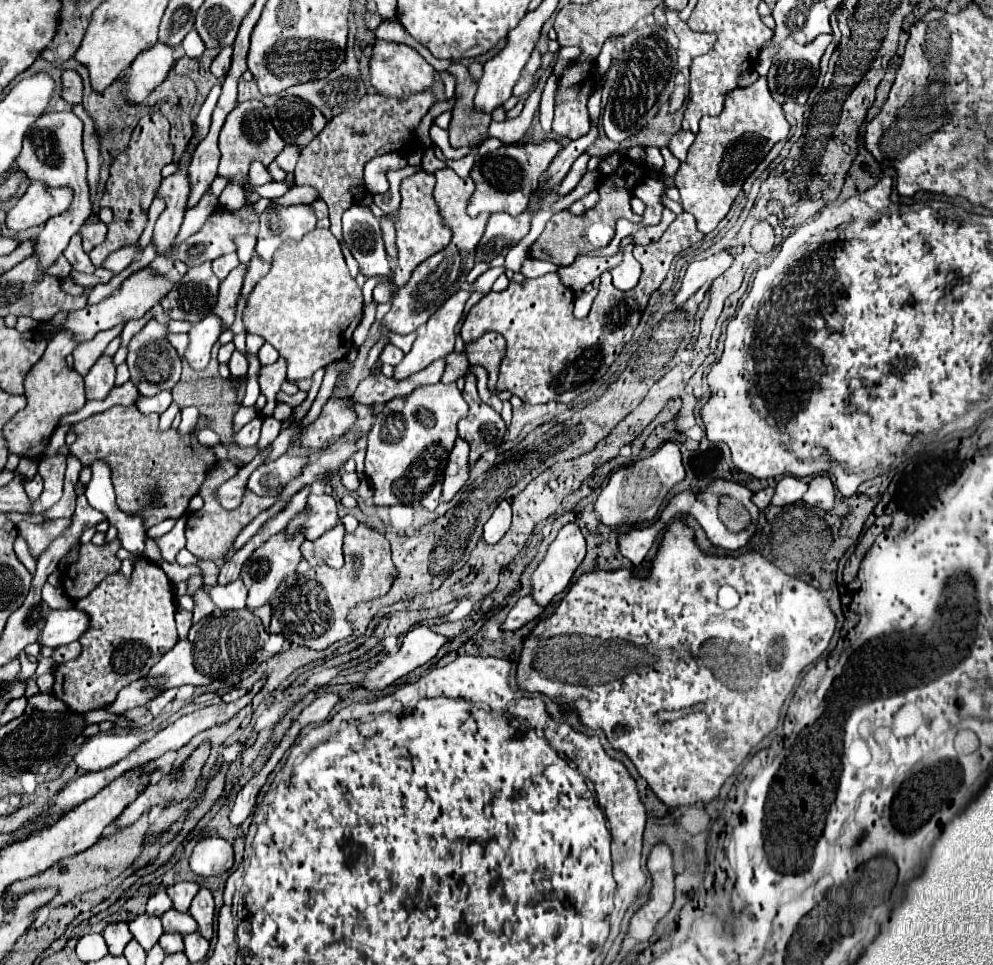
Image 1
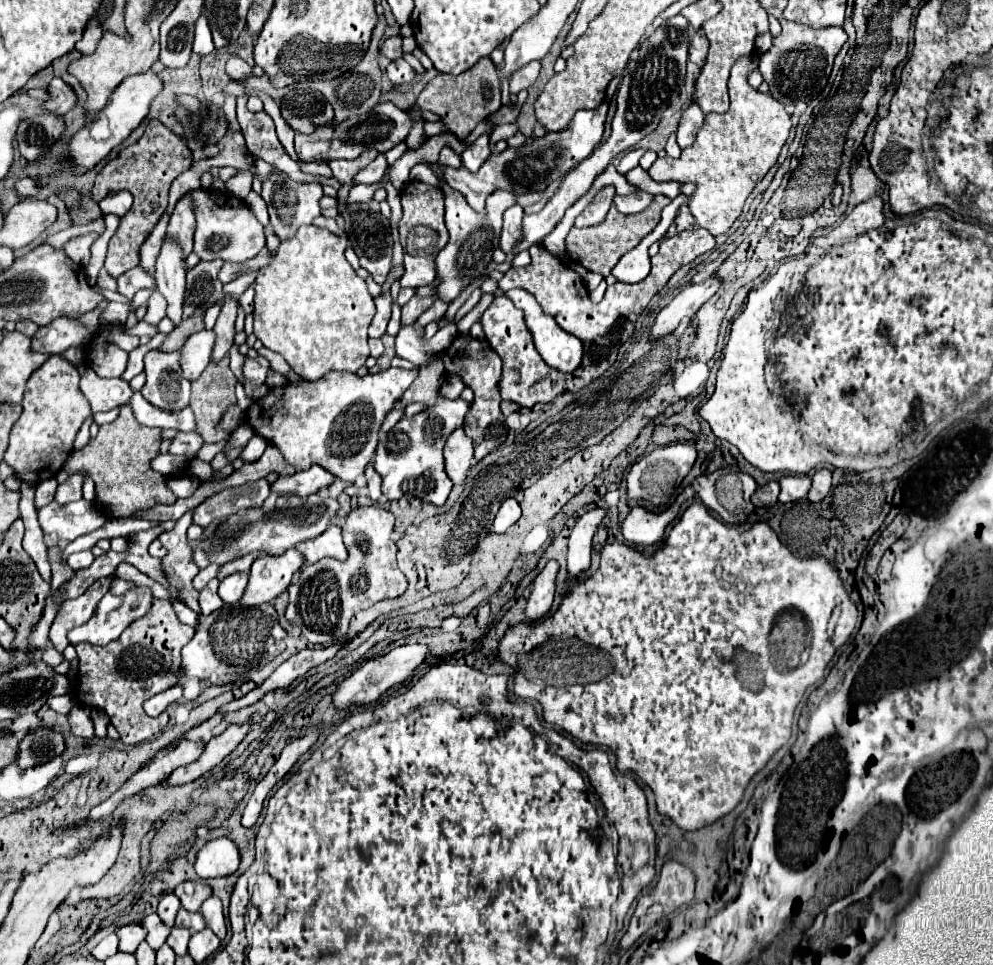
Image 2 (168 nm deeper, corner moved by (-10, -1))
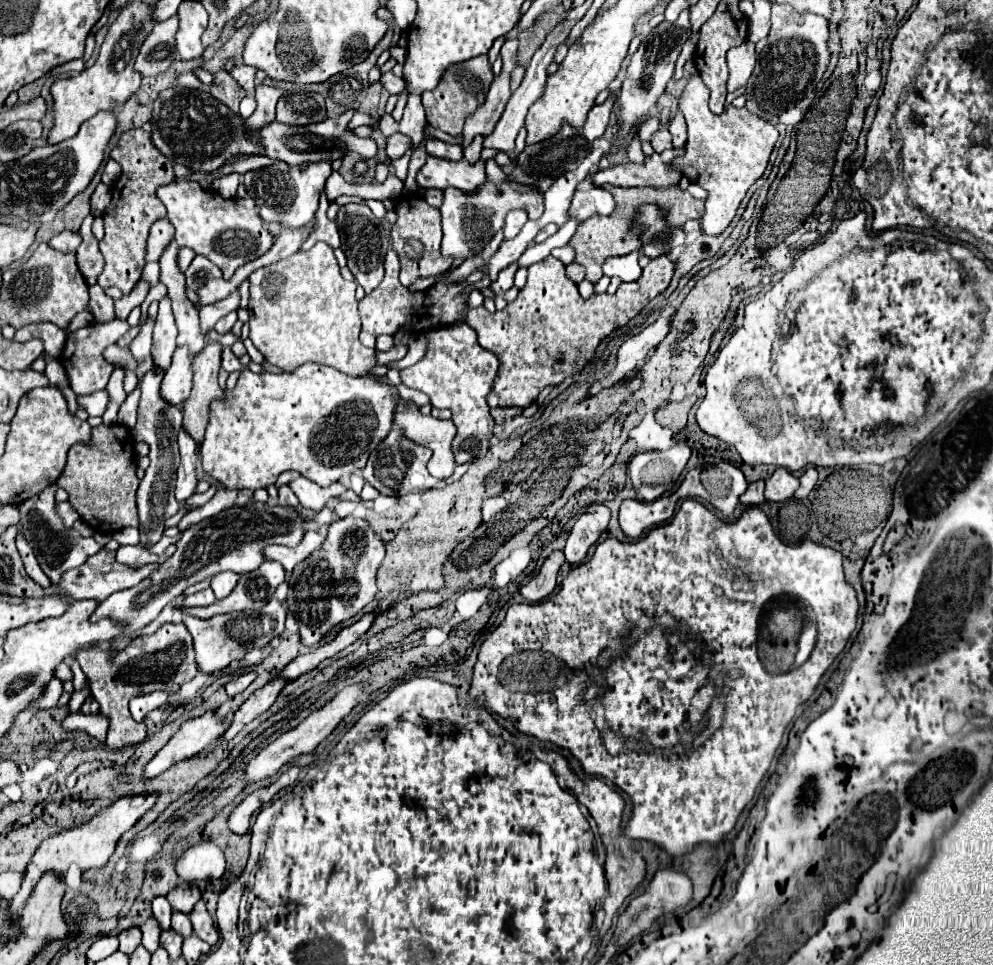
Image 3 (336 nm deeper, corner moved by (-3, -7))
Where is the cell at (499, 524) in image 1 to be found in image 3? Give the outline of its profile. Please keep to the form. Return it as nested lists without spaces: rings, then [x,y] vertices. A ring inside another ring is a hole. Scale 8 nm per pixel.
[[[494,497],[494,499],[488,499],[484,505],[482,505],[482,517],[484,517],[484,523],[490,523],[494,519],[496,513],[504,511],[506,507],[506,499],[504,497]]]

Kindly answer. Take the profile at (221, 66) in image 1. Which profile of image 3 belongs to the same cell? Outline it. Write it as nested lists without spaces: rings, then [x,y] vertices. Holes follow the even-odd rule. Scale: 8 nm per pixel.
[[[236,65],[230,75],[236,79],[236,83],[248,93],[248,95],[254,95],[254,75],[256,75],[256,67],[248,67],[248,65]]]

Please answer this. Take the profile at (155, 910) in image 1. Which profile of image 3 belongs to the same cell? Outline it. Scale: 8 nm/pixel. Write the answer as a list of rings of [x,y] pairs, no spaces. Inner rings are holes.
[[[156,897],[152,901],[152,913],[156,917],[156,921],[160,923],[160,927],[166,931],[170,929],[170,913],[172,913],[172,907],[170,903],[166,901],[166,897]]]

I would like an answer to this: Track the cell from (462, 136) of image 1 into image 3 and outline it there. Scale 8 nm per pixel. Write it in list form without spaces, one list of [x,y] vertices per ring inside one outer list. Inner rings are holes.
[[[480,55],[480,57],[474,57],[470,61],[448,67],[440,85],[434,91],[422,93],[422,105],[426,109],[428,125],[434,127],[434,129],[440,129],[440,131],[444,131],[452,137],[460,135],[466,117],[470,117],[484,103],[486,91],[490,89],[492,81],[494,81],[494,73],[490,69],[490,63],[488,63],[486,55]]]

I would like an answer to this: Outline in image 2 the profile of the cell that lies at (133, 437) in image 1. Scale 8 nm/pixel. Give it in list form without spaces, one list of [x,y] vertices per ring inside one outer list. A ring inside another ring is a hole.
[[[125,405],[113,423],[101,425],[97,437],[89,439],[83,449],[71,453],[63,469],[67,473],[79,473],[85,469],[95,481],[97,505],[101,503],[103,511],[115,519],[131,517],[137,511],[155,507],[157,503],[173,505],[175,495],[165,487],[165,477],[149,465],[149,461],[159,453],[159,435],[161,429],[139,425],[131,409]]]

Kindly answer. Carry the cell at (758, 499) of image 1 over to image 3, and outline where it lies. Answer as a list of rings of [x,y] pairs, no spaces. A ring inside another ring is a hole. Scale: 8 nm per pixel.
[[[754,481],[748,485],[746,493],[740,497],[740,503],[744,507],[756,507],[756,505],[762,505],[766,499],[764,499],[764,481]]]

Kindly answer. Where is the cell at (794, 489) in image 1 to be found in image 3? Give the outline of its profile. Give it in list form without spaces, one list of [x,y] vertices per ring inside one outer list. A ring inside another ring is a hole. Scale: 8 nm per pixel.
[[[776,469],[774,475],[766,479],[766,499],[776,503],[786,501],[796,493],[798,487],[800,487],[800,481],[794,473],[786,469]]]

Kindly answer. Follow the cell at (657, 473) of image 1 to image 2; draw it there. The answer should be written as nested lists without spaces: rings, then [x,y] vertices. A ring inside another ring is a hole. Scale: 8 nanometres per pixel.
[[[673,443],[653,449],[649,455],[643,455],[627,475],[627,497],[633,501],[649,501],[653,507],[667,505],[669,495],[675,491],[675,483],[681,483],[691,471],[697,459],[697,451],[689,443]]]

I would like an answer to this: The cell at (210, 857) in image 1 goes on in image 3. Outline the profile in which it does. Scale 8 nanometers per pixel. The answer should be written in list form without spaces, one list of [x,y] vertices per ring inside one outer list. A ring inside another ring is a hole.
[[[198,843],[184,851],[176,863],[176,873],[188,881],[220,879],[226,871],[226,857],[214,843]]]

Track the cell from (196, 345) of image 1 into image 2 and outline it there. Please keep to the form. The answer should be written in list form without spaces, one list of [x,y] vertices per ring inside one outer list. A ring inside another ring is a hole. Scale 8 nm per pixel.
[[[201,331],[191,335],[191,339],[187,339],[187,343],[181,349],[181,371],[183,377],[189,381],[195,381],[205,367],[211,361],[211,347],[215,343],[215,333],[213,331]]]

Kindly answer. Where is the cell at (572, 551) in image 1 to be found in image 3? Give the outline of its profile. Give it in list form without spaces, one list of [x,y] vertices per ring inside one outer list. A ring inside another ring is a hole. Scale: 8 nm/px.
[[[598,503],[590,505],[586,513],[578,517],[564,547],[564,555],[570,565],[578,565],[586,557],[590,545],[594,545],[598,537],[606,531],[608,521],[610,521],[610,509]]]

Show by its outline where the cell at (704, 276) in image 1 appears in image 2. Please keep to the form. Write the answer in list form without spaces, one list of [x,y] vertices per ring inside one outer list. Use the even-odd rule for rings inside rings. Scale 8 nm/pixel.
[[[709,277],[699,285],[691,285],[687,289],[683,289],[667,307],[663,307],[659,311],[659,315],[655,317],[655,323],[651,325],[651,333],[649,333],[649,341],[659,341],[661,337],[673,333],[681,321],[685,317],[693,317],[701,305],[719,289],[719,281],[717,277]]]

